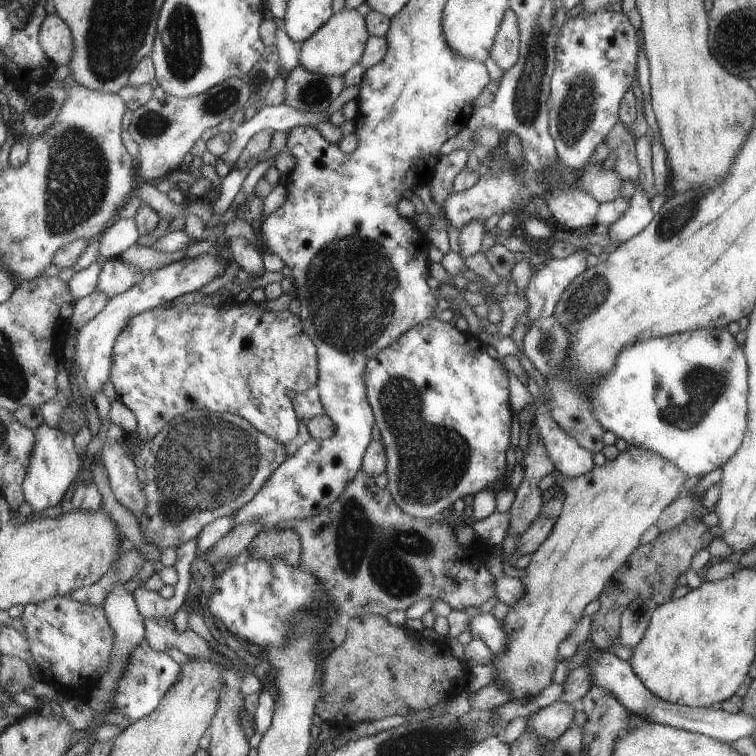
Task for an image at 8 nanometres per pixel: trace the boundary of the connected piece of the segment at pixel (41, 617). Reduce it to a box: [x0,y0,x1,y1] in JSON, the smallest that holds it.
[22,595,116,699]

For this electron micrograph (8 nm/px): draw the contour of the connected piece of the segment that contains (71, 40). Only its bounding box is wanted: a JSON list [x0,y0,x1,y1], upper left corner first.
[41,12,76,66]

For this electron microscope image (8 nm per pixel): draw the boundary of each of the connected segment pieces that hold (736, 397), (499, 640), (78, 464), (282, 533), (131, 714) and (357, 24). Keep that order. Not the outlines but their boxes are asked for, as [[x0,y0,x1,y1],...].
[[588,328,750,478],[467,613,508,656],[25,423,84,512],[245,528,303,566],[114,642,182,721],[298,8,370,76]]

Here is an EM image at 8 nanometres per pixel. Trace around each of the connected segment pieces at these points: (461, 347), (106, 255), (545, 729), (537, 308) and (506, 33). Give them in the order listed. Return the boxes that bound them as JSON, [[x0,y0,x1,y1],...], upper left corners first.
[[364,316,512,519],[97,217,140,264],[525,701,576,742],[524,248,590,325],[491,7,520,71]]

